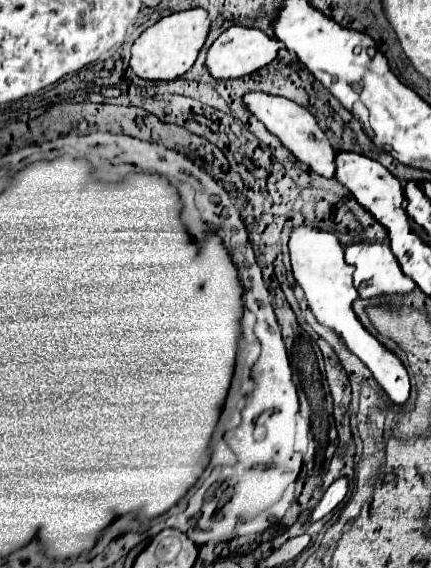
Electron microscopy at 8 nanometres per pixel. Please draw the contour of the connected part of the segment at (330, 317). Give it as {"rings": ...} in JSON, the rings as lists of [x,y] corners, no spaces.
{"rings":[[[297,227],[297,229],[293,229],[291,239],[289,239],[289,253],[291,253],[295,281],[305,291],[309,309],[315,315],[315,319],[323,327],[335,331],[339,335],[339,339],[347,345],[347,349],[351,353],[355,353],[367,365],[373,379],[387,395],[387,399],[393,405],[403,407],[407,403],[409,391],[411,391],[409,373],[403,367],[401,359],[395,353],[391,353],[383,343],[379,343],[359,321],[359,317],[353,309],[353,301],[359,299],[355,285],[353,285],[353,277],[351,277],[355,269],[345,263],[345,251],[343,251],[339,239],[333,233],[327,233],[321,229]]]}

